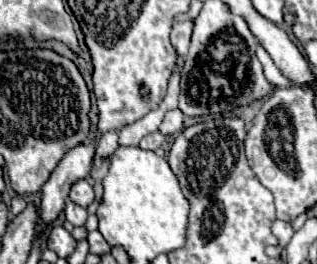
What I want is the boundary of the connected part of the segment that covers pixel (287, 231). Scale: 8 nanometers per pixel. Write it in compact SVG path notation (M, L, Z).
M275 220L273 223L273 234L279 238L279 244L285 248L287 242L289 242L293 236L294 230L290 223Z

